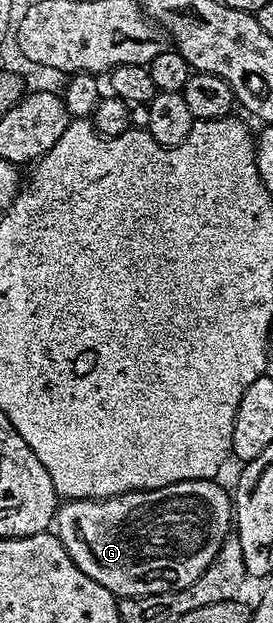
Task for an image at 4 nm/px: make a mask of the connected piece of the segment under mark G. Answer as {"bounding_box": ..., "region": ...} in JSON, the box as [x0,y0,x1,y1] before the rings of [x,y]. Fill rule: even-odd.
{"bounding_box":[54,478,233,599],"region":[[[198,478],[197,480],[185,480],[177,484],[169,484],[165,488],[157,488],[156,490],[134,490],[128,494],[118,494],[112,498],[72,498],[64,501],[56,513],[54,525],[57,527],[57,536],[69,552],[73,564],[77,564],[77,568],[81,568],[81,572],[85,572],[85,576],[89,576],[93,580],[97,580],[97,584],[109,588],[109,592],[114,594],[116,599],[140,598],[146,594],[177,592],[181,588],[189,588],[189,584],[193,584],[193,580],[197,580],[197,576],[201,576],[201,572],[205,572],[205,568],[209,568],[209,564],[213,564],[221,544],[225,544],[227,535],[232,533],[233,498],[228,491],[226,494],[217,483],[218,481],[209,478]]]}

